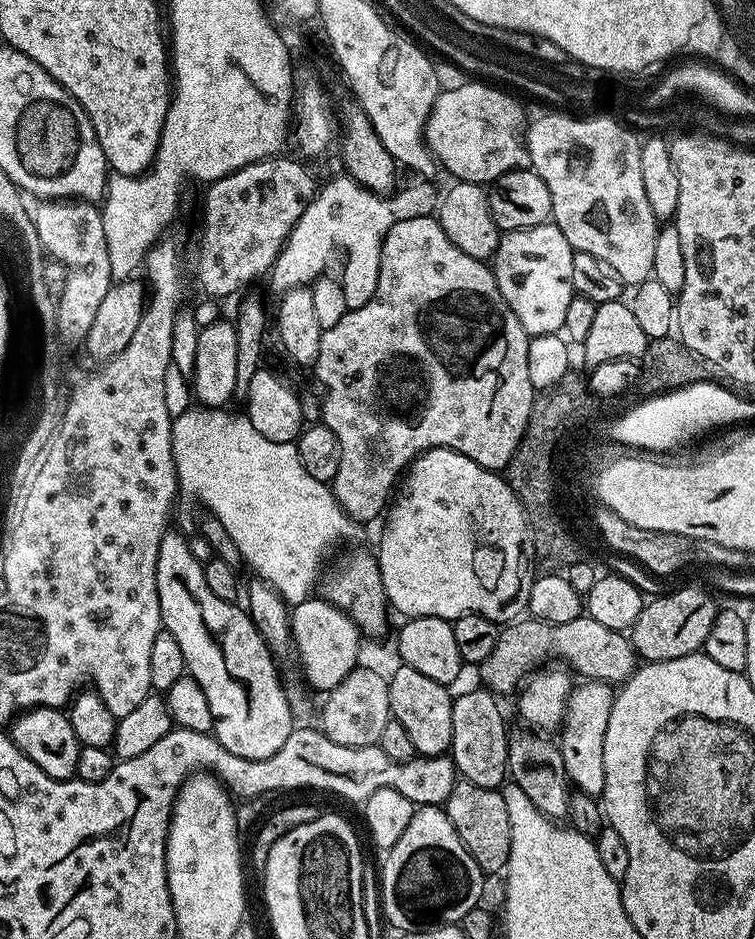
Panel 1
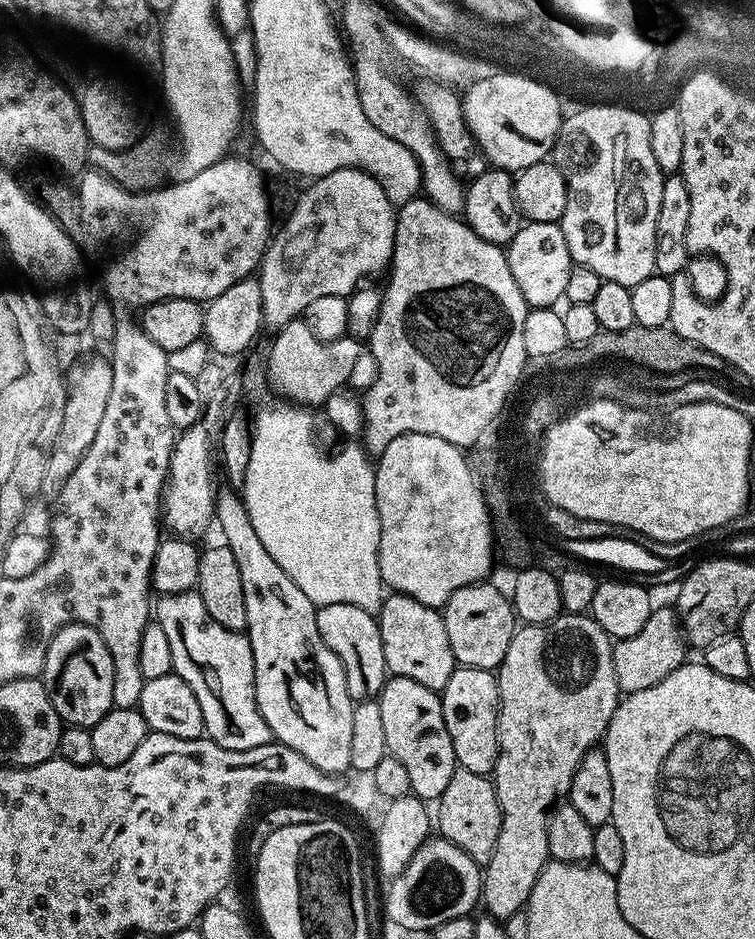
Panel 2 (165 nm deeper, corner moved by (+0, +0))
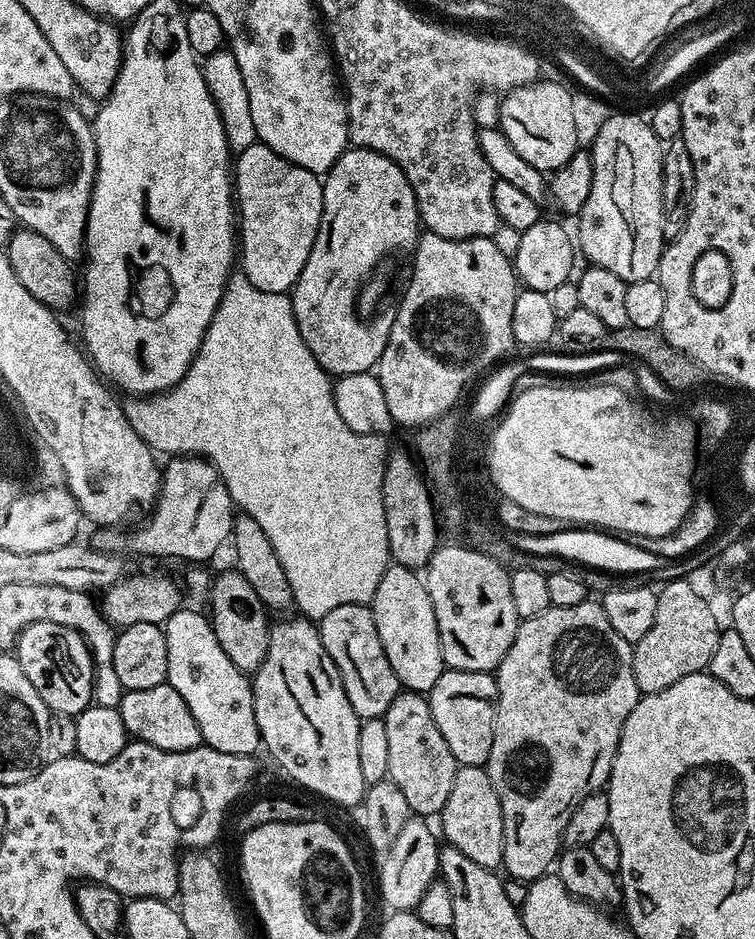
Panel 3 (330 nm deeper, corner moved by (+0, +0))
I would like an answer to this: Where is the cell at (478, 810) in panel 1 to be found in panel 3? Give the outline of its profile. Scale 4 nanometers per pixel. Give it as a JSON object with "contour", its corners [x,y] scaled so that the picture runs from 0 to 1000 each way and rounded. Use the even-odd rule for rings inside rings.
{"contour":[[[605,817],[601,824],[601,837],[596,837],[596,850],[591,850],[591,858],[580,870],[581,885],[597,902],[612,905],[617,914],[633,918],[633,922],[657,927],[666,921],[668,885],[665,884],[665,854],[660,854],[660,841],[654,841],[654,833],[649,833],[645,817]]]}

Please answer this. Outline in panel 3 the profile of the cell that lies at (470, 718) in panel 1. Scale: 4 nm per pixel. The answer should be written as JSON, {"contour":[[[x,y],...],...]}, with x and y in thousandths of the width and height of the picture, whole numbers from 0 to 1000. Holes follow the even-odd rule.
{"contour":[[[593,711],[566,737],[570,760],[596,794],[605,815],[641,816],[649,807],[657,764],[657,721],[652,716],[613,716]]]}

